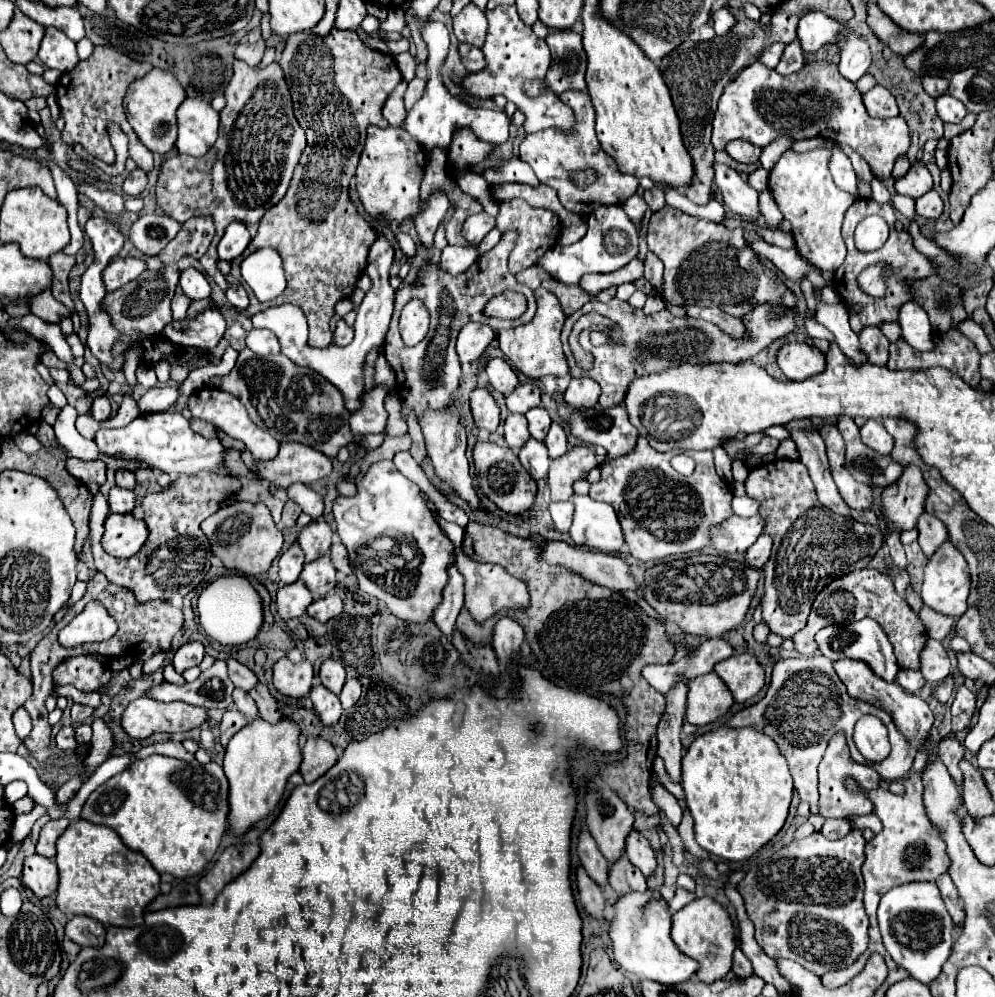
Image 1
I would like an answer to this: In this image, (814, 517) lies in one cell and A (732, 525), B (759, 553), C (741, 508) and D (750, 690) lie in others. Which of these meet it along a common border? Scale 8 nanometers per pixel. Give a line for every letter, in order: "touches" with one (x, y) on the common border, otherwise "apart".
A: touches (764, 521)
B: touches (771, 547)
C: touches (757, 500)
D: apart

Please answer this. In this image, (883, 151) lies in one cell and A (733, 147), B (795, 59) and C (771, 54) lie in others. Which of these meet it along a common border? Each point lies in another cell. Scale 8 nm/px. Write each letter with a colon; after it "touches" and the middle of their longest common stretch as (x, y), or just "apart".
A: touches (745, 140)
B: touches (791, 73)
C: touches (766, 65)

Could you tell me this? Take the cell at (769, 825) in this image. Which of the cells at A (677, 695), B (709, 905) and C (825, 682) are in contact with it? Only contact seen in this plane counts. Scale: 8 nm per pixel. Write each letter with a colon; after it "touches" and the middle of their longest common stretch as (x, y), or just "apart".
A: touches (681, 767)
B: apart
C: touches (774, 741)

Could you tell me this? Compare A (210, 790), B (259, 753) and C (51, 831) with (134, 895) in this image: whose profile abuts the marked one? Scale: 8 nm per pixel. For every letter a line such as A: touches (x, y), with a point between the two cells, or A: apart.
A: touches (123, 841)
B: apart
C: touches (58, 838)

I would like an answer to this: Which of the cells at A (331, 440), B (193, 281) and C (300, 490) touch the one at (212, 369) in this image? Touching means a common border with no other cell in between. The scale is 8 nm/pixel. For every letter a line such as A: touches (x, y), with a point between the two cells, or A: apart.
A: touches (229, 371)
B: apart
C: apart

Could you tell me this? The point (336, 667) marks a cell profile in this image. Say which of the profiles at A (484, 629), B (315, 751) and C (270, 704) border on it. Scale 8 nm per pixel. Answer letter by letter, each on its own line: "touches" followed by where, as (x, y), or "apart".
A: apart
B: apart
C: apart

